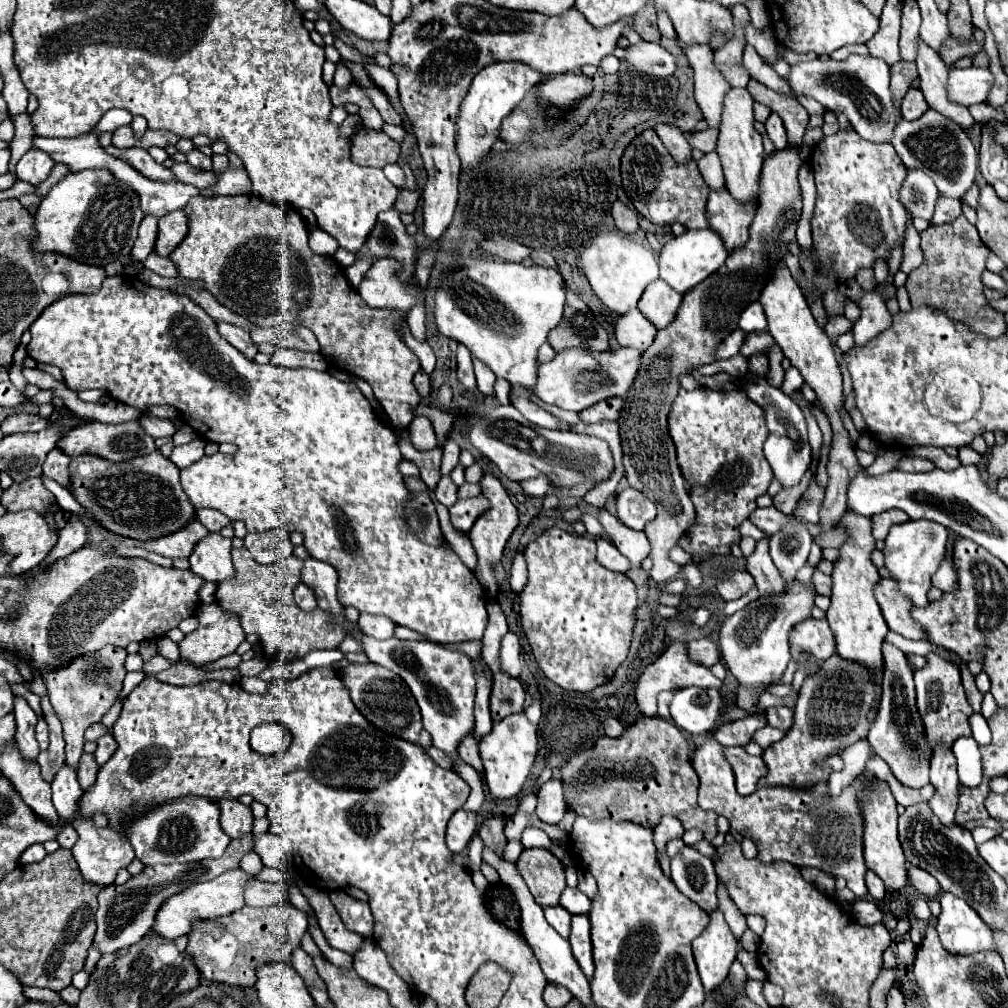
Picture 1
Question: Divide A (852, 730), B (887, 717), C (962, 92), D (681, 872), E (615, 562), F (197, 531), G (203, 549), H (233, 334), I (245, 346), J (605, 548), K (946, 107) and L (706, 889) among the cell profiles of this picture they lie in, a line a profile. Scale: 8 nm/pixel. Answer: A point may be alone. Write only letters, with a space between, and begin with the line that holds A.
A
B
C
D L
E J
F
G
H I
K

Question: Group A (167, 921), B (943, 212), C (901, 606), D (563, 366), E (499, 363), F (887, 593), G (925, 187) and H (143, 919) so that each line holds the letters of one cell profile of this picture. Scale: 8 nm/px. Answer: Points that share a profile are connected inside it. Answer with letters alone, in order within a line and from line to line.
A
B
C F
D
E
G
H

